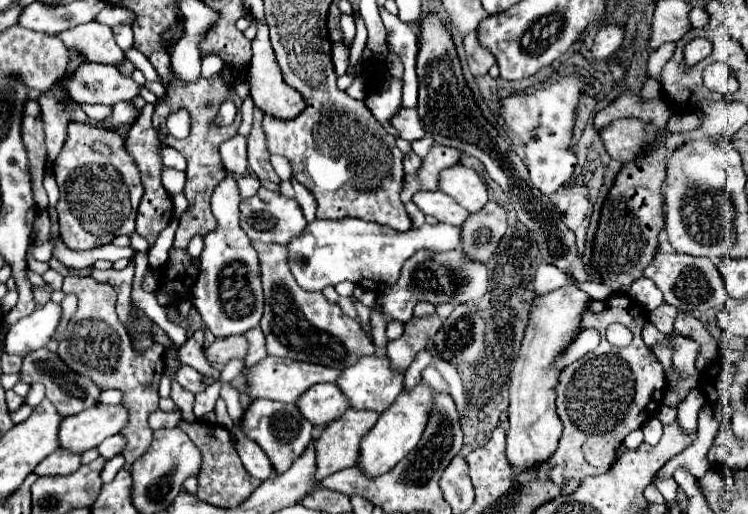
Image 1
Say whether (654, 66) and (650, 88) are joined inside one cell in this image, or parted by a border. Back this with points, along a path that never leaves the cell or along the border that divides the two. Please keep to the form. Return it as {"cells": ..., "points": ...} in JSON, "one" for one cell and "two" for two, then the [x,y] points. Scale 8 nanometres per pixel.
{"cells":"two","points":[[648,75],[652,76],[653,79],[656,79],[658,82],[660,82]]}

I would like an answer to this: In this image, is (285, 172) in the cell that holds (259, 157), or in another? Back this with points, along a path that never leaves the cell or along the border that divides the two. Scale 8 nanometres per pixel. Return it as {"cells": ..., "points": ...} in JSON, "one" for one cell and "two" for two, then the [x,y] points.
{"cells":"two","points":[[270,154],[271,165],[273,166],[275,173],[278,176],[280,176],[282,180]]}

